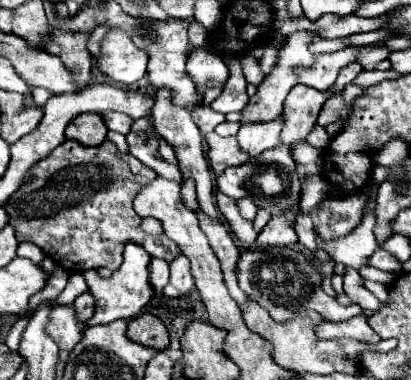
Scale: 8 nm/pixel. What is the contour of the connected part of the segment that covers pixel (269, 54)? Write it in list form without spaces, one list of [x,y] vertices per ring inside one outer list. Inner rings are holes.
[[[269,43],[269,45],[263,47],[263,57],[261,57],[261,61],[259,61],[261,71],[263,71],[265,75],[269,75],[269,73],[273,71],[275,61],[277,61],[277,47],[273,47],[273,45]]]

